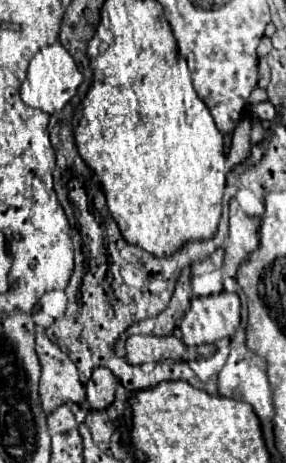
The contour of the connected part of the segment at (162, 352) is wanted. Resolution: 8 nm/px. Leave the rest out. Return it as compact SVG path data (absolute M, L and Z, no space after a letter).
M132 335L126 341L126 359L132 365L142 363L158 363L164 359L178 359L188 361L196 357L196 347L184 345L178 337L166 335L166 337L152 337L152 335Z

